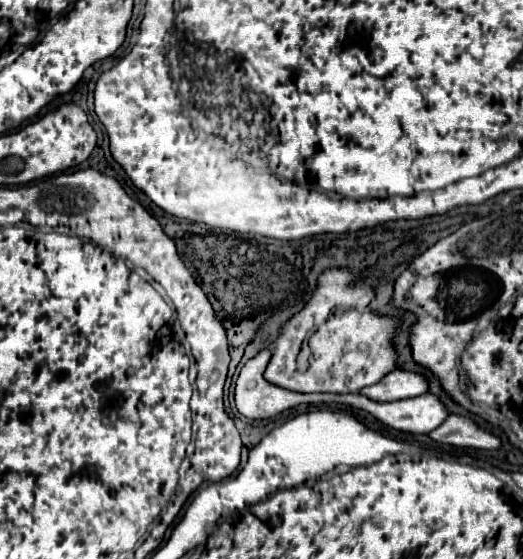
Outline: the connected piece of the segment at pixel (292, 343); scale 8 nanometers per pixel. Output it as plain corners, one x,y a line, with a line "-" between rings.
329,268
317,276
317,284
313,288
313,296
305,302
305,306
293,314
279,330
277,340
273,342
273,356
265,370
265,380
287,388
293,392
361,392
365,386
377,384
383,376
397,368
397,348
395,336
401,326
401,320
395,316
377,314
371,304
375,300
375,290
359,282
359,276
349,268

